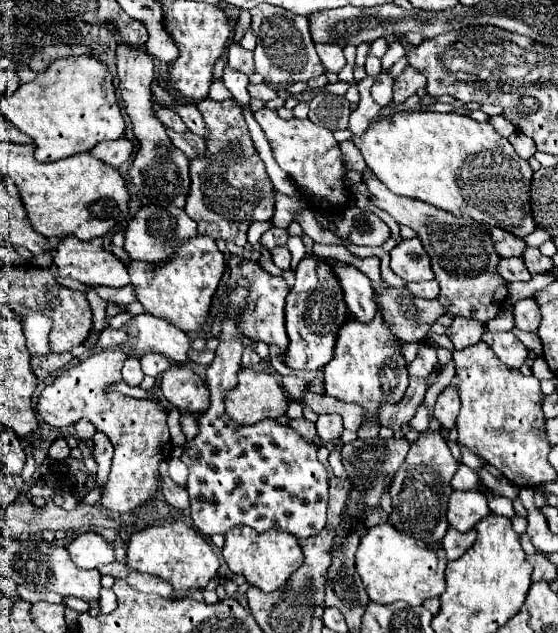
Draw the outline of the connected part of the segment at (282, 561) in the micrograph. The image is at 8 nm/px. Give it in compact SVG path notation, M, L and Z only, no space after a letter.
M235 527L225 535L225 563L235 575L243 575L249 585L271 593L287 583L291 573L299 569L303 553L299 551L297 537L285 531L271 529L267 533L257 533L251 527Z

